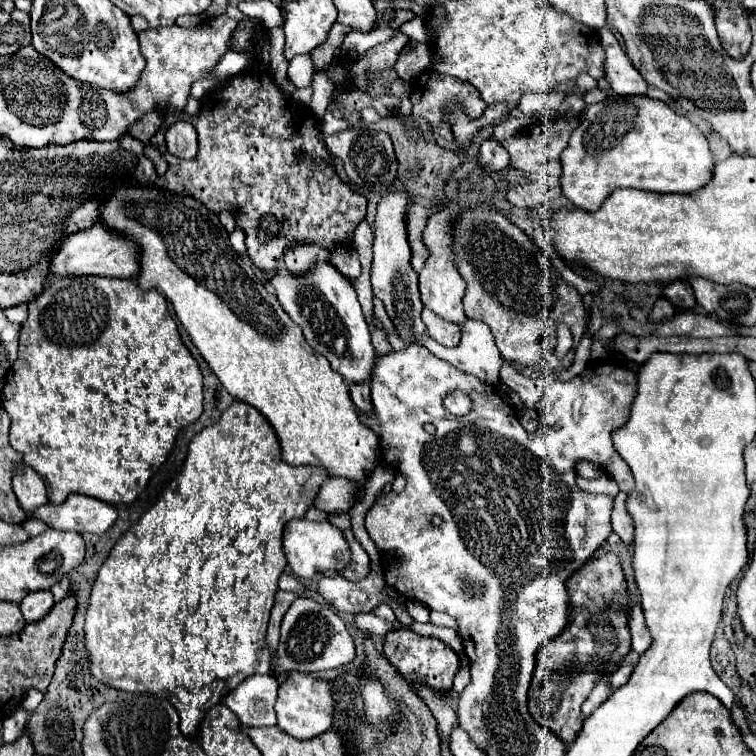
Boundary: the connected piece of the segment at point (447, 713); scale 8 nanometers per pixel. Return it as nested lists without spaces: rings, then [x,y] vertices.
[[[409,684],[409,686],[413,688],[415,694],[419,694],[419,696],[425,700],[425,704],[427,704],[429,710],[431,710],[431,714],[433,714],[435,720],[437,720],[439,736],[449,744],[449,732],[451,732],[453,724],[457,724],[457,716],[455,716],[453,702],[451,702],[451,694],[453,694],[453,690],[447,692],[447,696],[441,700],[441,698],[435,698],[433,692],[429,692],[429,690],[421,688],[421,686],[413,686],[413,684]]]

